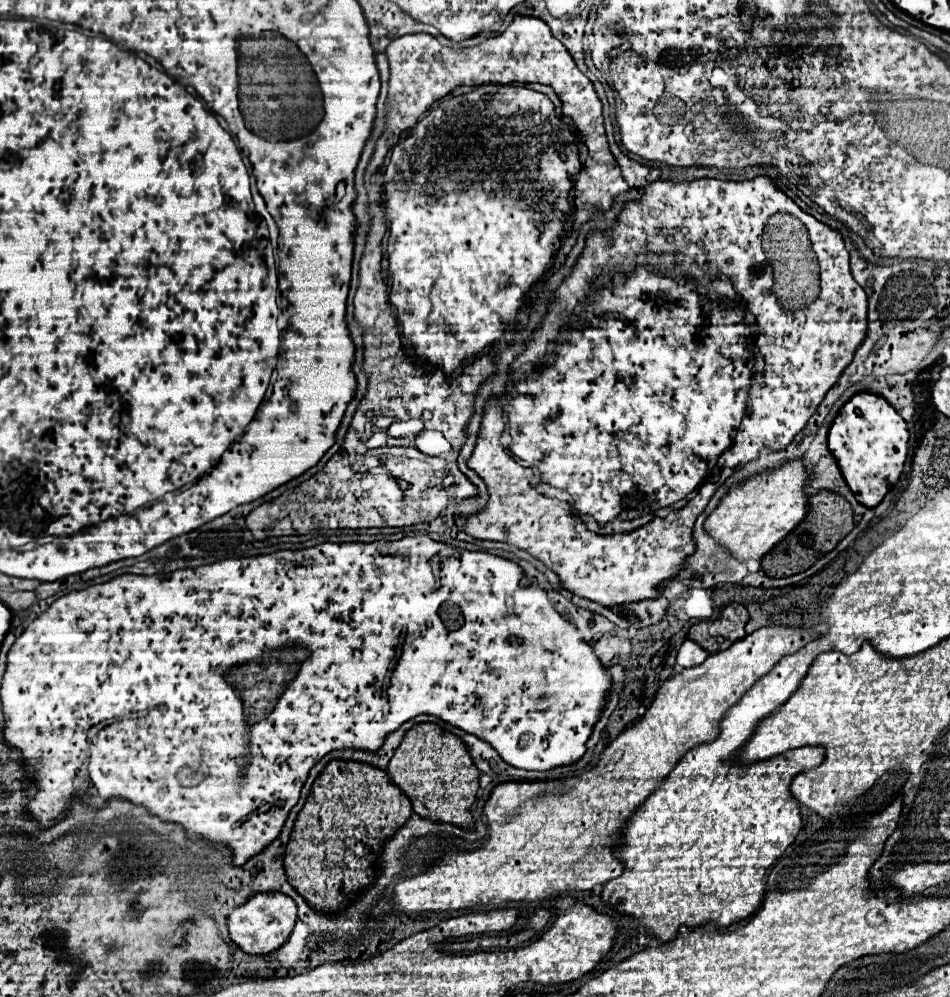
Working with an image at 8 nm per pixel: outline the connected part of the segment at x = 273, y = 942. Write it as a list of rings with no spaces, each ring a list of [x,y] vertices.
[[[269,892],[269,894],[255,894],[251,900],[241,904],[227,920],[231,940],[247,954],[271,954],[277,948],[281,948],[287,938],[291,936],[297,922],[297,908],[295,902],[289,896],[283,896],[281,892]]]

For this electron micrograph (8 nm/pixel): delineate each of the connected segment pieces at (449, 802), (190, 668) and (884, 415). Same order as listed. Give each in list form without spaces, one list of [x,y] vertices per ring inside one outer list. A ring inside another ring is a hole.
[[[429,722],[413,726],[405,734],[403,744],[395,750],[387,774],[391,782],[411,800],[413,812],[421,818],[453,824],[465,830],[475,828],[471,806],[479,790],[479,770],[457,736],[443,732],[437,724]]]
[[[413,536],[397,542],[369,544],[325,542],[305,550],[277,550],[253,558],[221,560],[199,568],[185,568],[155,576],[123,574],[111,582],[95,584],[79,592],[69,592],[55,600],[15,640],[9,650],[7,670],[1,682],[1,706],[5,718],[3,740],[9,748],[19,748],[29,778],[37,784],[37,794],[25,806],[25,812],[29,818],[37,820],[41,830],[47,830],[67,816],[73,796],[81,802],[87,802],[87,806],[93,810],[103,808],[113,798],[123,798],[131,804],[147,808],[151,816],[157,816],[163,822],[179,824],[187,838],[193,842],[207,840],[207,844],[213,848],[227,848],[231,852],[233,866],[243,866],[281,834],[281,828],[291,808],[297,804],[299,792],[311,768],[325,754],[345,748],[375,752],[383,746],[391,732],[419,714],[433,714],[443,722],[465,730],[467,734],[475,734],[477,738],[491,744],[499,756],[515,768],[551,770],[557,766],[575,764],[587,750],[585,744],[593,732],[593,726],[601,718],[613,680],[593,648],[577,634],[577,628],[567,622],[549,602],[545,588],[539,584],[523,586],[523,576],[523,568],[507,558],[453,548],[431,540],[429,536]],[[281,644],[307,644],[307,648],[311,648],[311,660],[303,664],[299,676],[287,686],[287,692],[283,692],[271,716],[255,724],[255,728],[247,728],[247,724],[243,724],[243,704],[239,694],[225,682],[226,672],[234,665],[245,664],[251,660],[251,656],[259,656],[259,652],[281,648]],[[313,704],[321,706],[317,714],[311,714]]]
[[[855,394],[839,412],[831,432],[829,448],[841,466],[841,472],[859,504],[875,508],[897,484],[909,452],[907,422],[881,396]]]

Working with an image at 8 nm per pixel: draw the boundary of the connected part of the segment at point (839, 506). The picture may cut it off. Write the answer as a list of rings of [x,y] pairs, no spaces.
[[[821,490],[819,494],[809,498],[809,514],[805,516],[805,520],[787,538],[783,538],[769,554],[765,554],[765,558],[761,560],[761,570],[771,578],[783,578],[805,572],[821,556],[831,552],[851,530],[853,530],[853,512],[847,500],[843,500],[843,496],[835,492]]]

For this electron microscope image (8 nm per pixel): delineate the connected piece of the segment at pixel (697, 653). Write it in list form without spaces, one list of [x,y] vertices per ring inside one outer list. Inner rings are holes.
[[[685,640],[679,654],[677,654],[677,668],[693,668],[705,662],[705,658],[709,656],[707,650],[703,650],[701,646],[697,646],[693,640]]]

